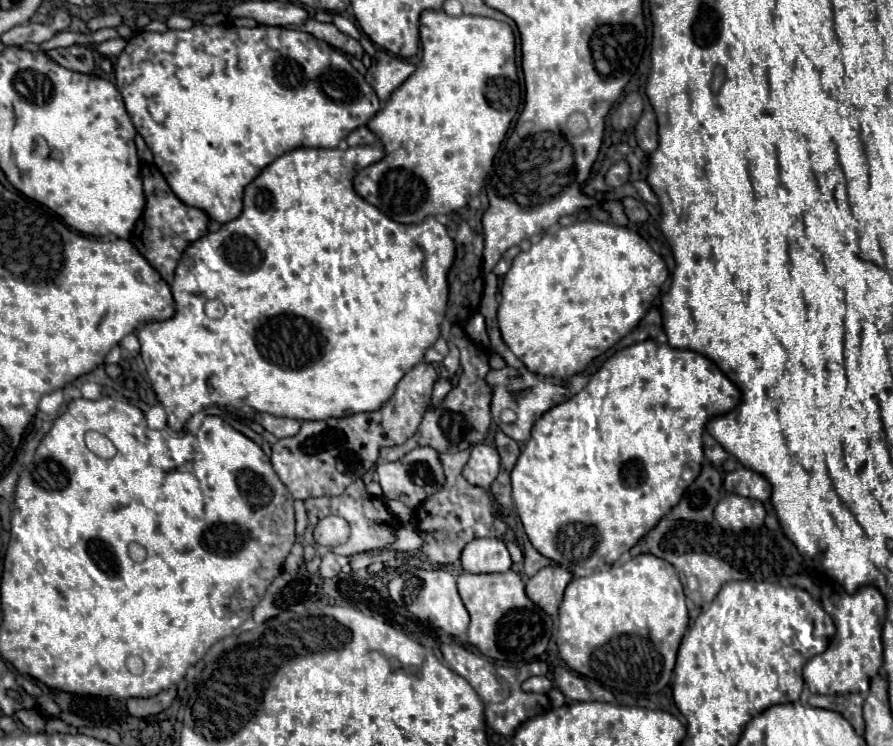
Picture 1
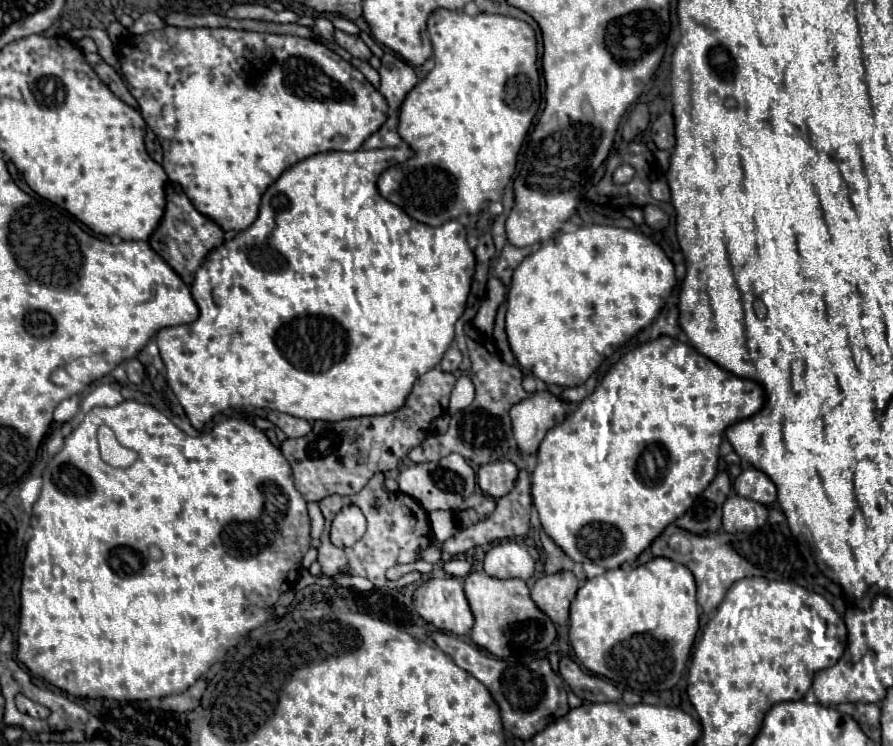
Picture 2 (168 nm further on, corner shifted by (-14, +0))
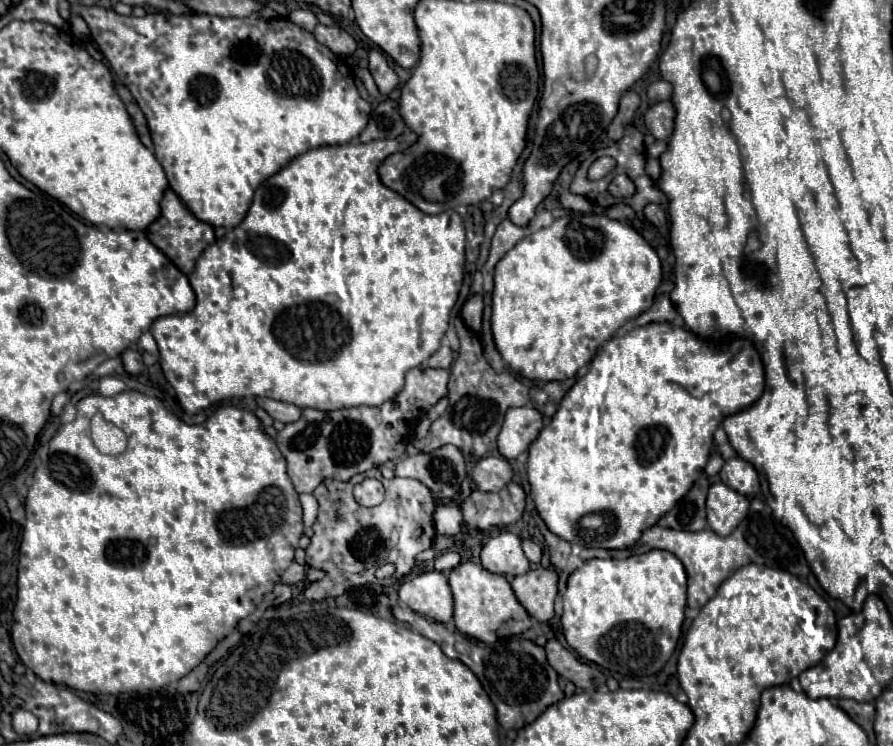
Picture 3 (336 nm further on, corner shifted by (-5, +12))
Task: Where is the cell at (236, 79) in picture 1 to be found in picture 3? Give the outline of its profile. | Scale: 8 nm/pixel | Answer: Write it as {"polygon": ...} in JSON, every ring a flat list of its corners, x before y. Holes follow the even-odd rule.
{"polygon":[[71,3,69,9,71,9,71,15,79,15,85,19,93,41,97,43,101,53,107,57,117,79,131,91,137,105,145,113,149,129,151,129,151,137,153,137,153,151,165,169,169,187,181,197,181,201,189,207,189,211,193,211,193,215,197,215,197,219,201,219,203,223,209,223,213,227,237,227,247,215,247,209,251,205,255,189,267,177,275,175,291,159,303,155,309,149,325,147,325,145,343,145,343,143,353,141,355,137,359,137,359,133,365,129,365,123,369,121,371,105,365,99,361,99,347,63,341,57,333,55,325,45,317,43,311,33,297,27,289,19,279,17,279,19,265,21,265,19,257,19,255,15,237,19,237,17,217,17,217,15,199,15,199,13,189,13,189,15,153,13,153,15,145,15,145,17,133,17,133,15,125,17,125,15,115,13,113,9,103,9,97,5,87,7,81,3]]}

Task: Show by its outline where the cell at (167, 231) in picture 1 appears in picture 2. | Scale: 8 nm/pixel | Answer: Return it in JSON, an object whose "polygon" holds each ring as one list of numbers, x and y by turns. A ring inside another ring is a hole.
{"polygon":[[168,183,164,217,162,217,160,225,156,227,156,231,150,235,148,243,182,277,182,281,186,285,192,285,194,271,200,267,200,263,204,261,208,251,222,245,222,239,224,239,222,227,218,223,214,223,212,219,208,219,206,215,202,215,200,211,196,211,196,207,188,201,188,197,184,195,180,185]]}

